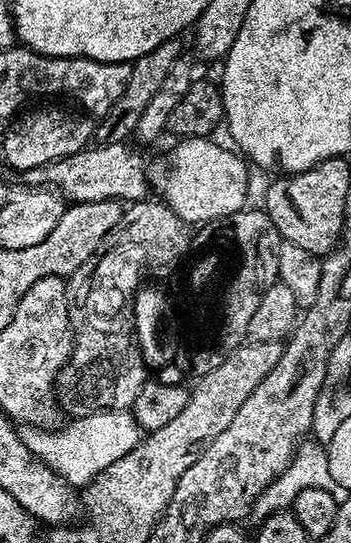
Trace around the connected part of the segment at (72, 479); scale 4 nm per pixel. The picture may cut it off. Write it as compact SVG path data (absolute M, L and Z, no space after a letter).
M129 410L92 411L71 418L67 427L23 426L20 436L34 457L48 469L55 471L71 487L81 489L114 461L120 461L140 441L140 428Z

